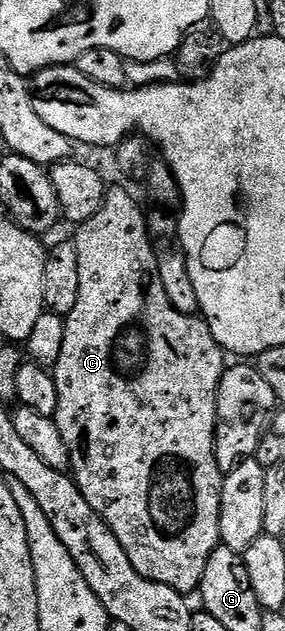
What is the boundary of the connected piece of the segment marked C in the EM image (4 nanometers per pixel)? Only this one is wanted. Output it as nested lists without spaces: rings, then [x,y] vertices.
[[[116,186],[104,195],[102,208],[90,220],[79,223],[80,230],[74,235],[78,252],[78,304],[74,304],[74,312],[64,318],[66,340],[62,340],[62,356],[58,356],[58,364],[54,367],[54,377],[58,388],[58,408],[55,424],[58,432],[62,432],[62,440],[68,449],[70,473],[78,484],[82,496],[86,496],[86,504],[102,516],[102,520],[118,536],[118,544],[130,556],[130,564],[146,580],[166,584],[179,594],[191,595],[199,591],[202,572],[206,572],[206,560],[220,545],[220,505],[222,504],[222,484],[224,473],[218,468],[216,459],[216,393],[226,369],[226,352],[214,340],[208,323],[203,317],[183,314],[170,304],[170,296],[166,296],[166,288],[162,288],[162,280],[158,280],[157,247],[148,232],[148,220],[145,211],[123,190]]]

